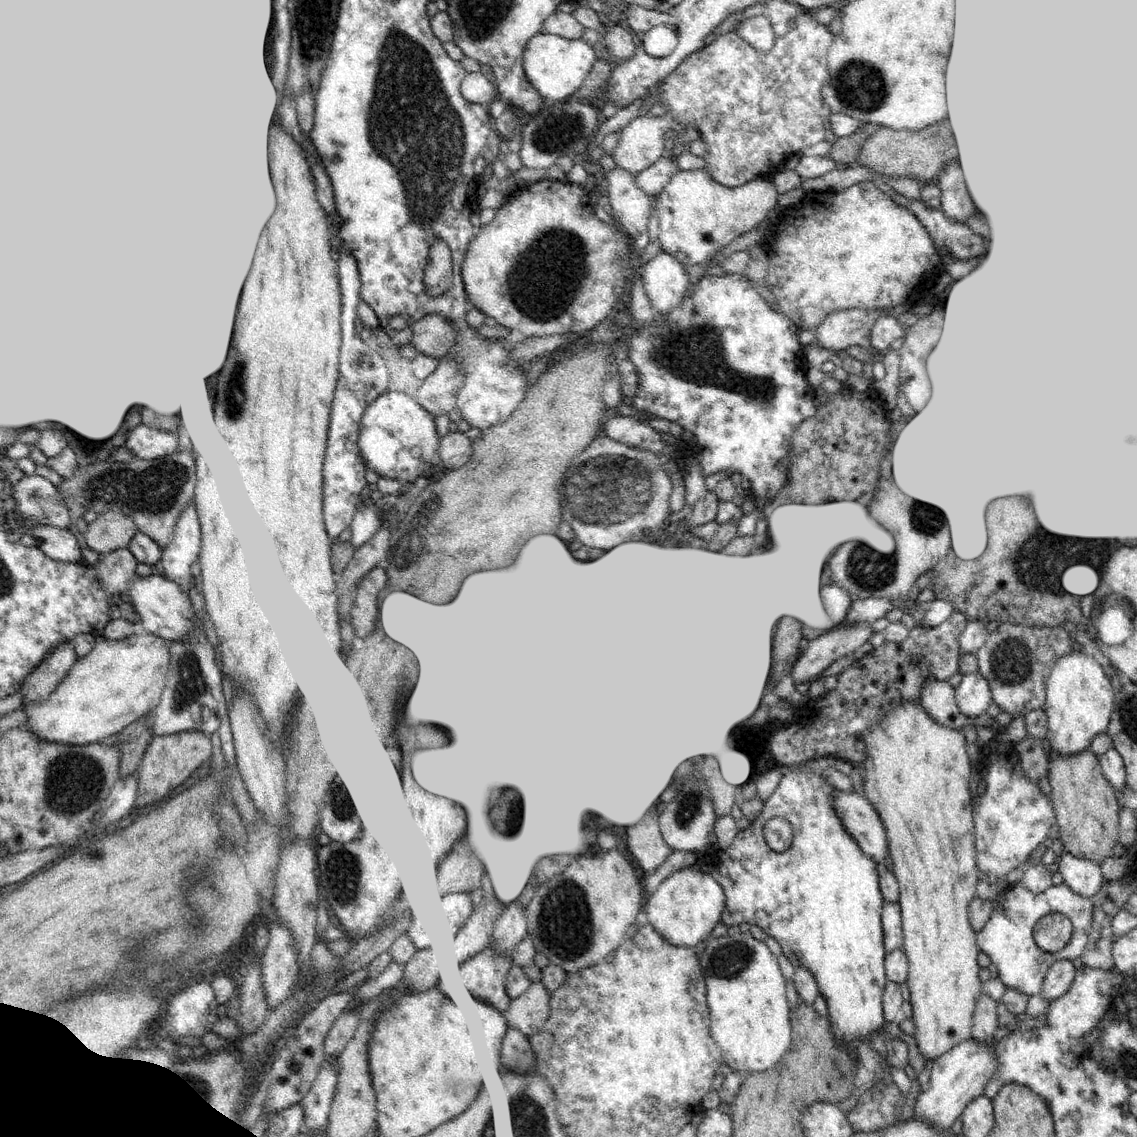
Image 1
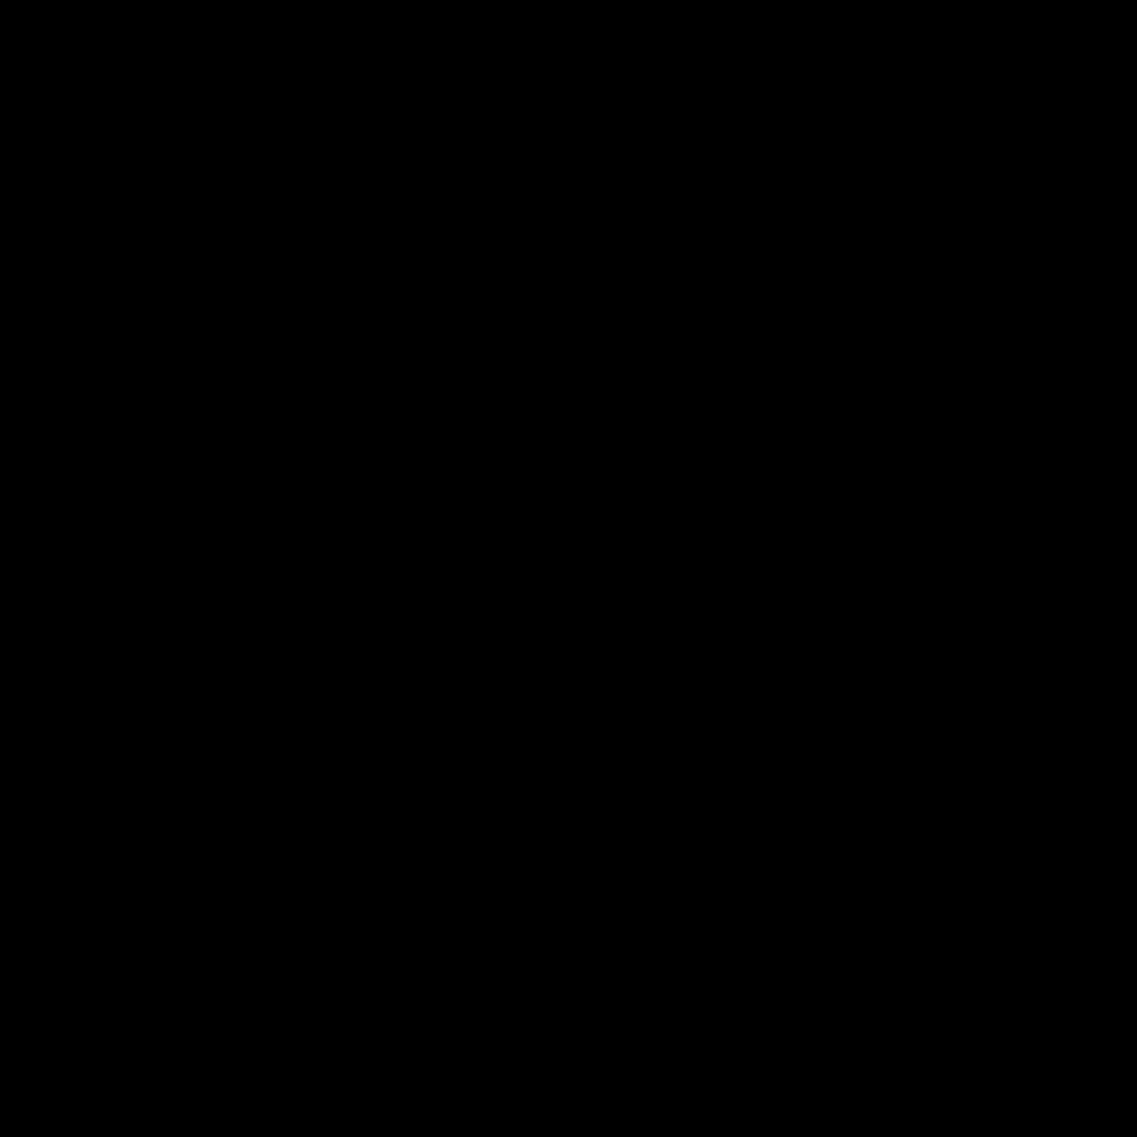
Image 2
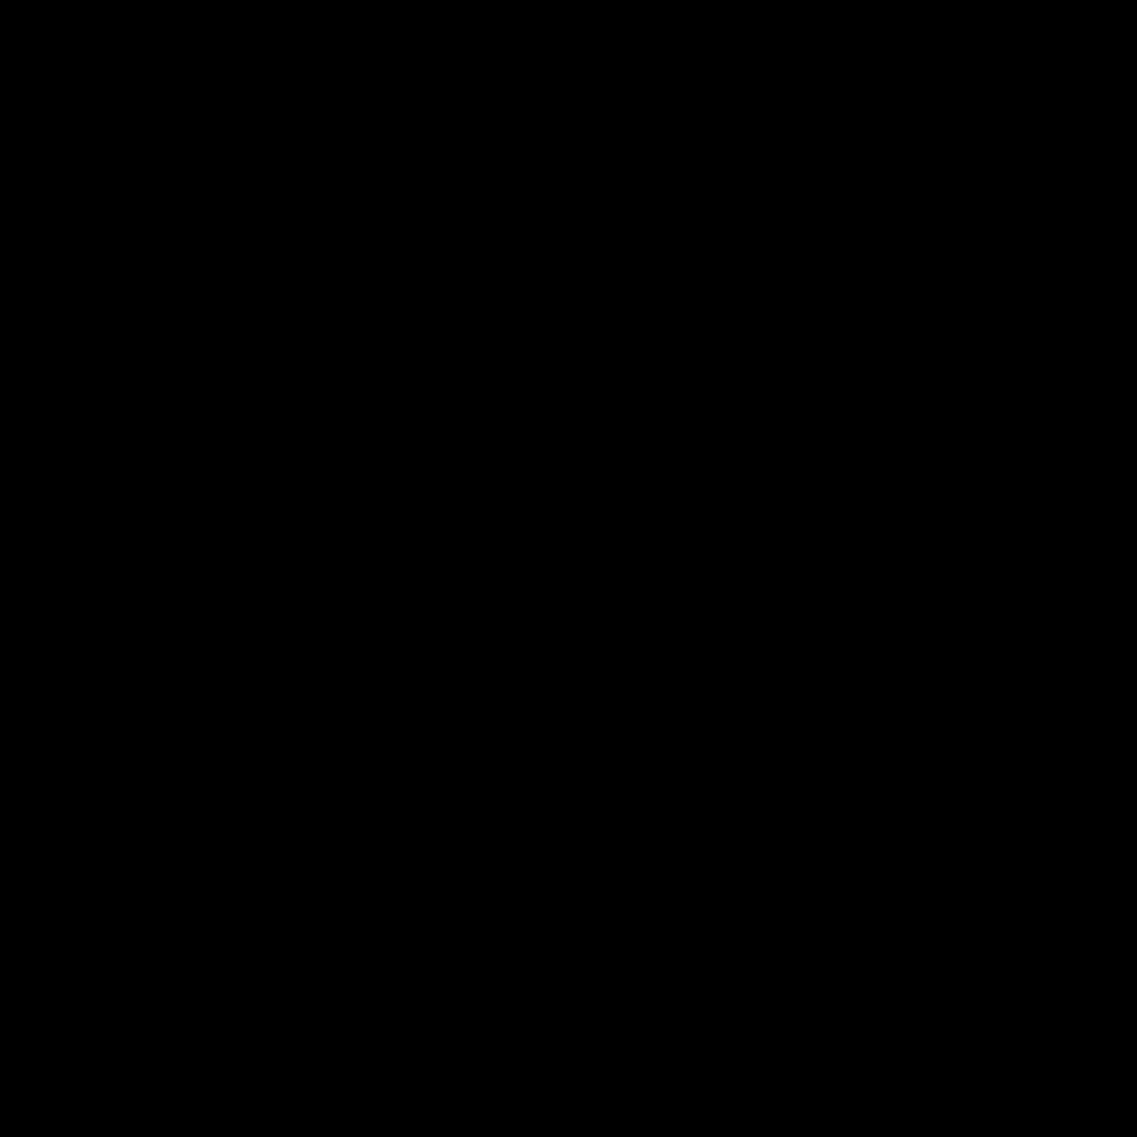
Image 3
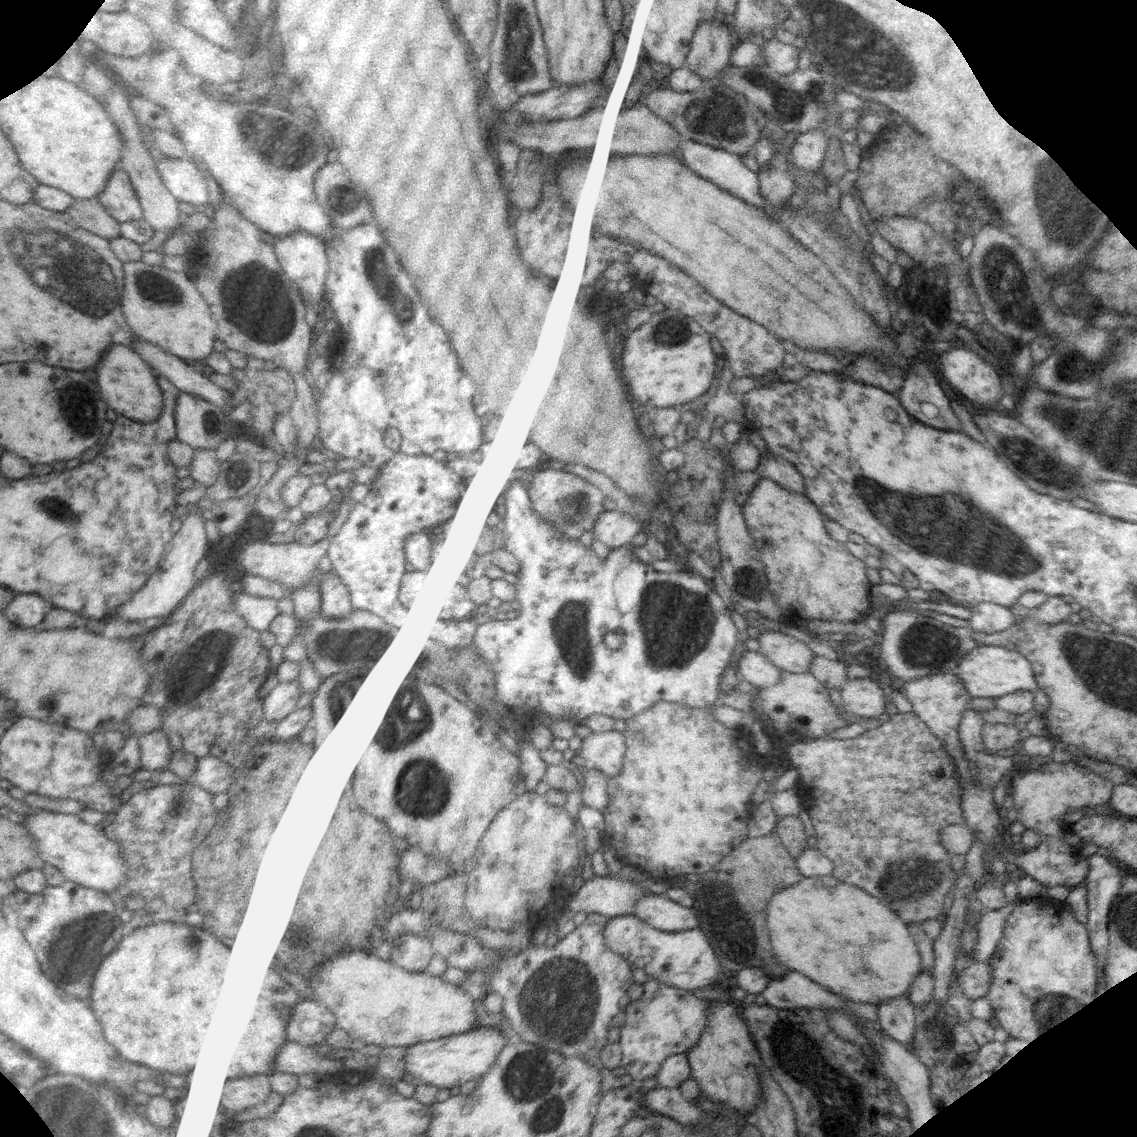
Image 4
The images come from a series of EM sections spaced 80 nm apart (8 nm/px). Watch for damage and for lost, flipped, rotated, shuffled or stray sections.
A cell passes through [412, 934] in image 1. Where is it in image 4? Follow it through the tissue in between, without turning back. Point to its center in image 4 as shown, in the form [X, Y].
[181, 177]

